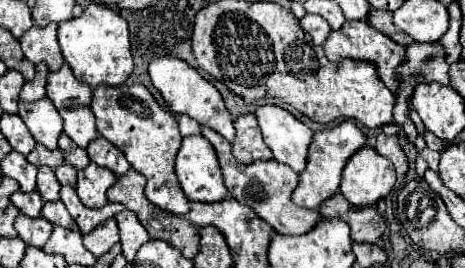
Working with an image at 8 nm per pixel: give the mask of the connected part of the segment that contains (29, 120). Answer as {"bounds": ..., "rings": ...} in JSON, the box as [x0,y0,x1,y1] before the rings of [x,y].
{"bounds":[18,98,62,150],"rings":[[[42,98],[38,102],[20,102],[18,114],[28,126],[34,140],[50,150],[56,148],[58,136],[62,134],[62,118],[58,110],[52,106],[48,98]]]}

